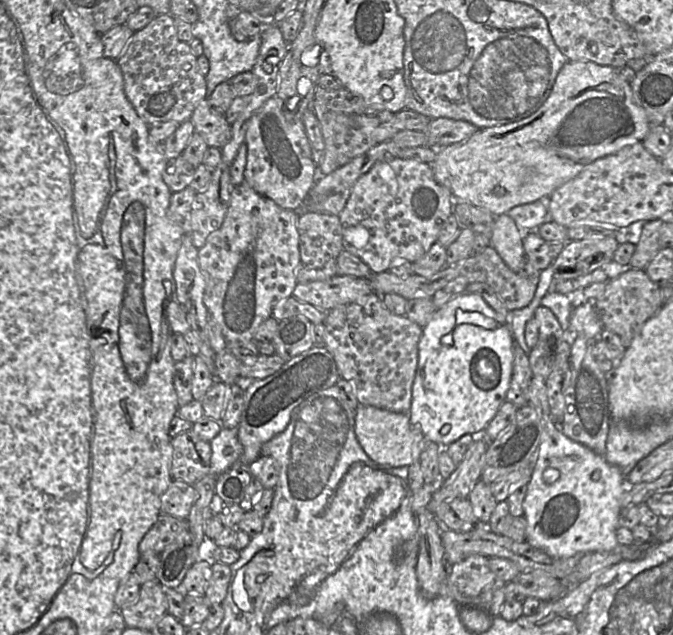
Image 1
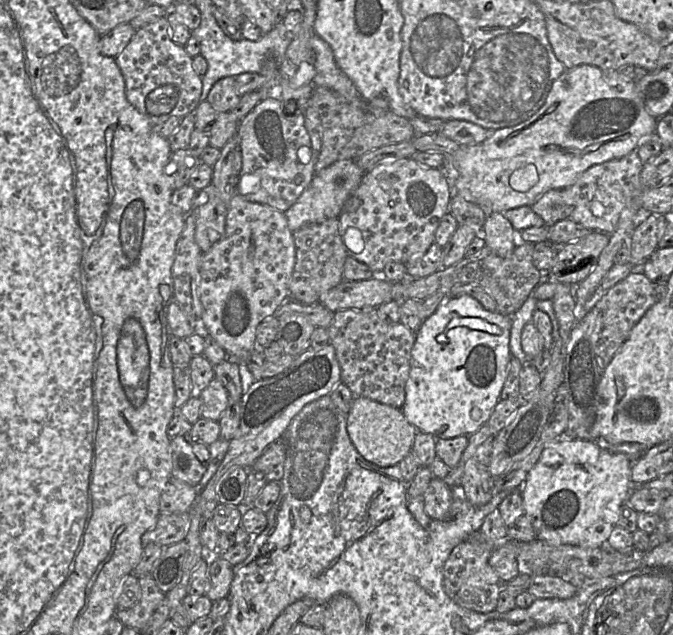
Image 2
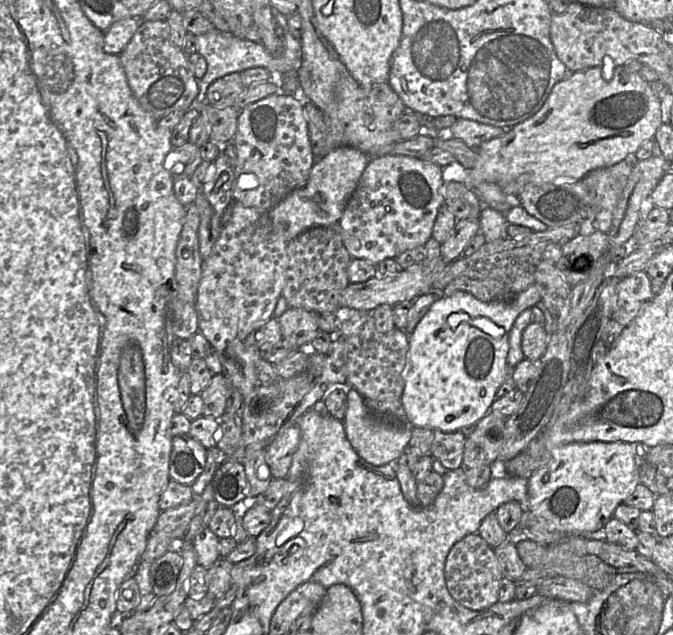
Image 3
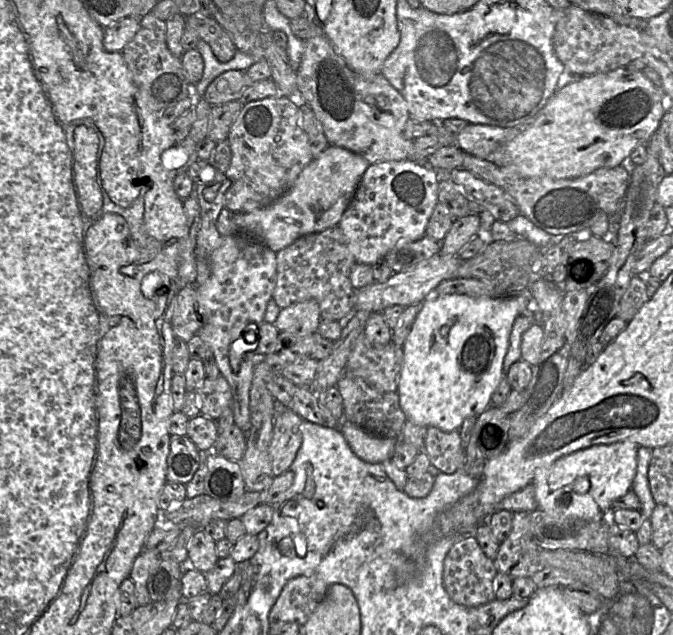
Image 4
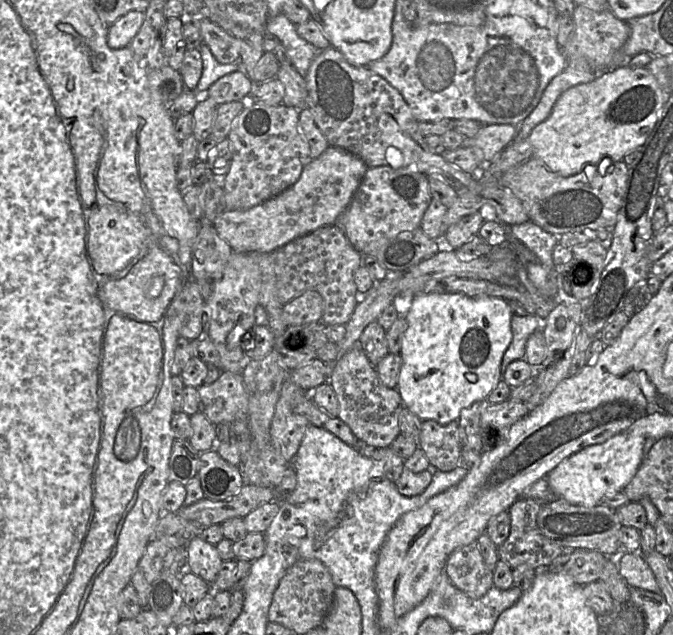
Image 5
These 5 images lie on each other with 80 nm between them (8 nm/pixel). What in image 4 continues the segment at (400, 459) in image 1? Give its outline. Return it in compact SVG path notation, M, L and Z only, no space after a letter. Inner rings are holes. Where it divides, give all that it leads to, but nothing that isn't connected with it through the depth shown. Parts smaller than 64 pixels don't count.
M342 419L340 431L352 451L367 463L382 463L392 457L398 439L373 435Z

